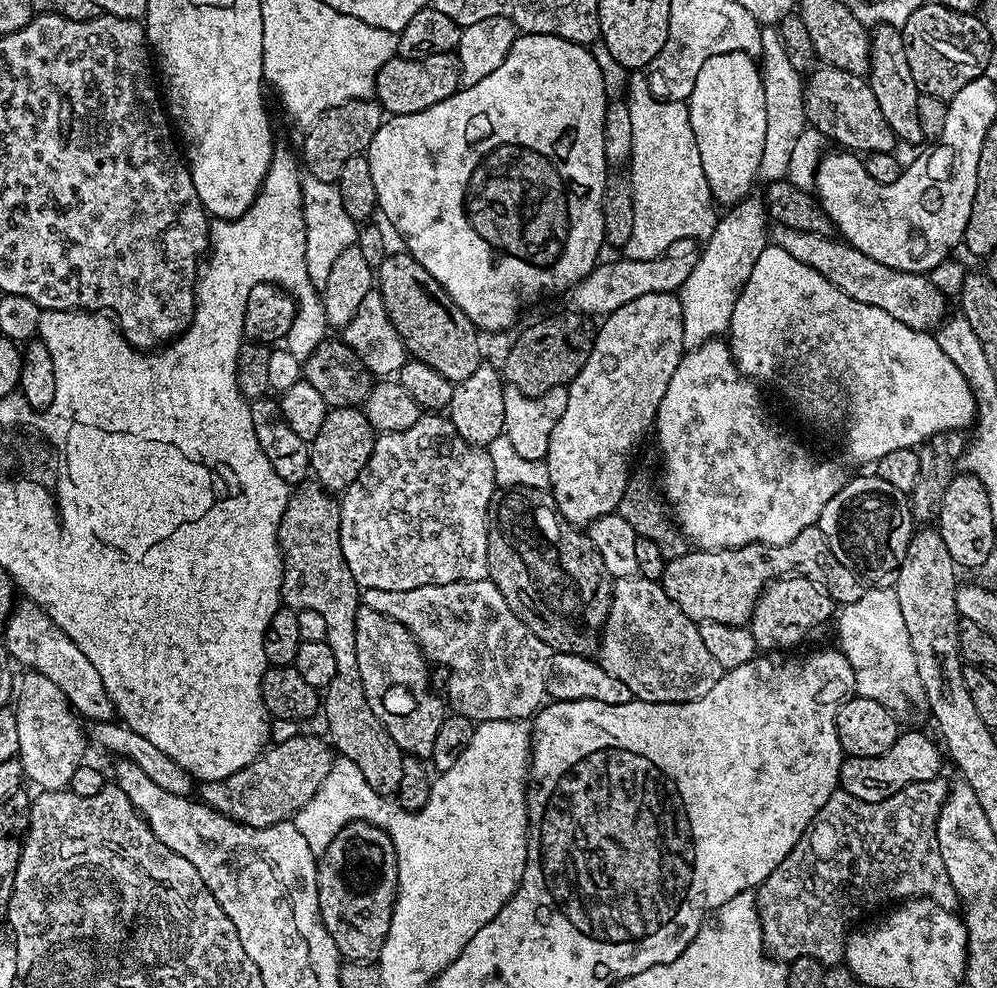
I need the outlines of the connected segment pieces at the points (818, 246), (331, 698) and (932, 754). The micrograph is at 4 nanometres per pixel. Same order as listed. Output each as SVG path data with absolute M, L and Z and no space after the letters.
M777 227L775 231L774 243L779 248L798 258L798 262L806 262L810 270L818 270L850 298L858 302L866 302L866 306L878 306L878 310L886 310L890 318L898 318L898 322L919 332L935 329L945 319L946 297L939 292L927 275L882 266L882 262L874 262L874 258L866 258L862 250L844 243L843 239L832 240L831 235L799 232L797 228Z
M309 478L303 484L295 485L289 495L288 505L282 514L282 522L278 526L280 554L284 557L284 581L280 591L283 603L287 607L309 608L318 610L326 618L326 634L330 650L334 650L334 678L330 678L330 686L322 692L322 717L328 723L327 739L331 747L343 759L354 762L358 770L362 770L362 778L370 782L370 786L380 796L389 798L396 796L398 782L402 782L402 762L405 753L386 734L386 726L378 722L378 714L370 710L370 702L366 702L366 690L362 682L362 674L358 672L358 650L356 649L356 611L362 607L362 592L356 579L346 566L346 558L342 554L340 541L340 506L335 495L320 487L315 478Z
M901 731L894 746L890 746L886 754L848 756L840 768L840 788L862 802L882 802L914 782L937 779L941 775L942 748L935 739L933 740L924 732Z

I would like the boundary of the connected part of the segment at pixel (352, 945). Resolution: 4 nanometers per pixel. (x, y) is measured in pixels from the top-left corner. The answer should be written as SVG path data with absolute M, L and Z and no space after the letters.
M354 820L347 824L326 846L318 858L316 885L320 899L320 917L334 938L334 946L348 962L368 962L379 953L392 921L392 907L396 904L396 851L384 829Z

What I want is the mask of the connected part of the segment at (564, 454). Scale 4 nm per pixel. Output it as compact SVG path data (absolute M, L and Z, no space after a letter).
M655 292L654 294L642 294L642 298L634 298L626 302L618 310L608 313L603 317L601 326L595 333L592 341L592 349L582 366L582 370L575 376L571 384L567 385L568 397L566 398L566 411L562 418L558 418L558 426L554 426L554 434L550 434L550 446L546 463L548 466L548 482L550 495L555 503L557 512L569 525L587 526L594 523L598 518L613 515L622 502L623 492L627 488L630 479L628 463L632 460L632 451L644 440L644 435L649 435L650 429L656 422L656 411L662 402L662 394L666 394L666 386L670 386L670 378L674 378L674 370L678 370L678 362L683 358L686 349L682 340L682 306L679 295L670 292Z

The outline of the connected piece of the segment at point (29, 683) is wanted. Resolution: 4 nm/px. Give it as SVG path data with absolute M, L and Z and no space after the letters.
M31 670L25 671L23 674L25 675L24 681L21 684L19 681L18 695L14 700L14 711L18 722L18 746L20 747L18 759L24 768L25 777L29 781L32 779L37 784L37 789L45 792L59 792L68 788L70 778L74 778L74 770L78 770L78 766L85 763L86 728L83 728L85 725L82 723L81 717L76 715L71 704L68 703L66 694L62 690L58 690L58 686L54 686L54 682L50 682L50 678Z

